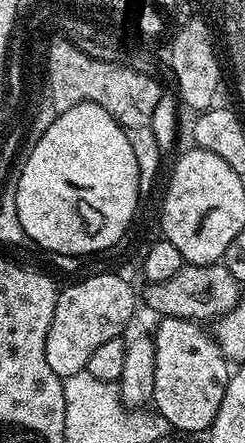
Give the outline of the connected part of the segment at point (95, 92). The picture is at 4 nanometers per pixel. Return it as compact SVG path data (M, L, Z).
M56 43L52 49L50 71L51 104L57 113L71 109L76 103L94 103L107 109L107 113L117 119L117 124L125 128L127 141L131 141L131 149L135 149L139 189L142 196L148 197L153 191L153 178L161 167L161 147L157 144L157 131L153 128L153 118L161 103L161 87L151 76L133 69L129 65L114 65L106 59L77 54L73 47Z

